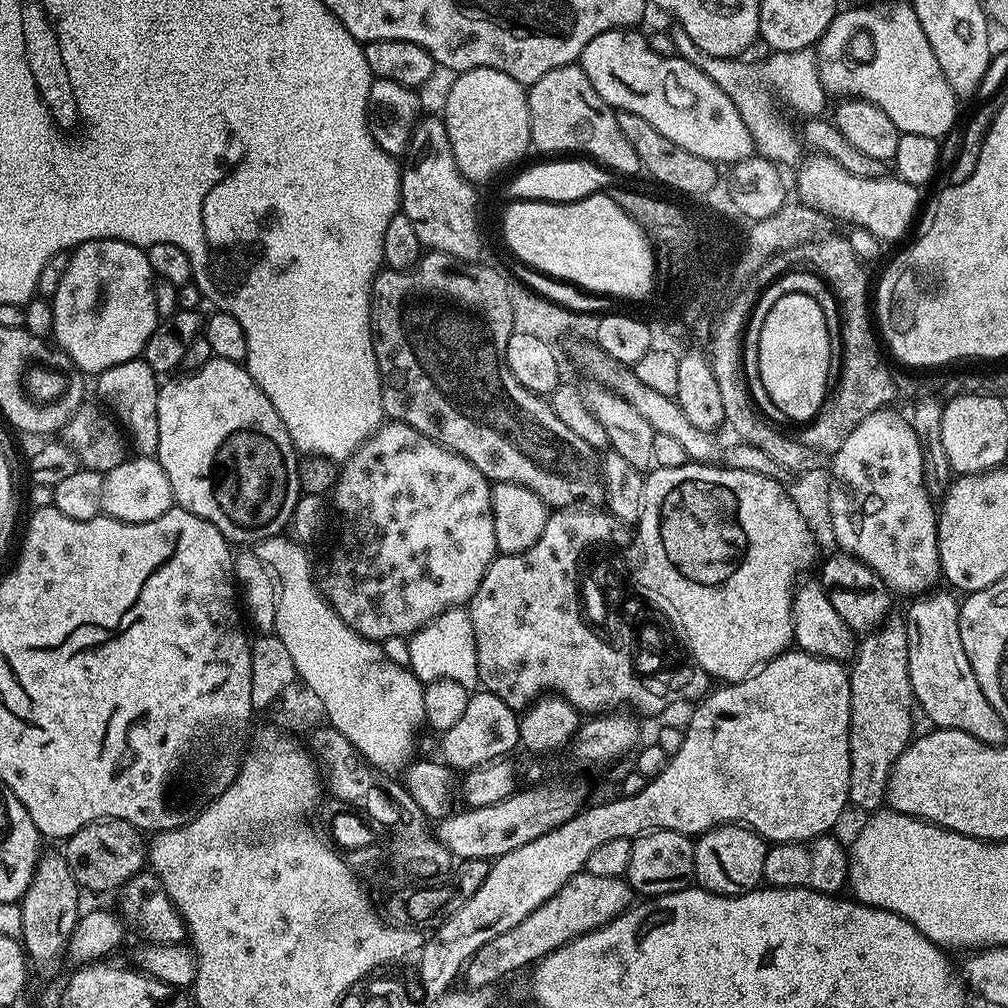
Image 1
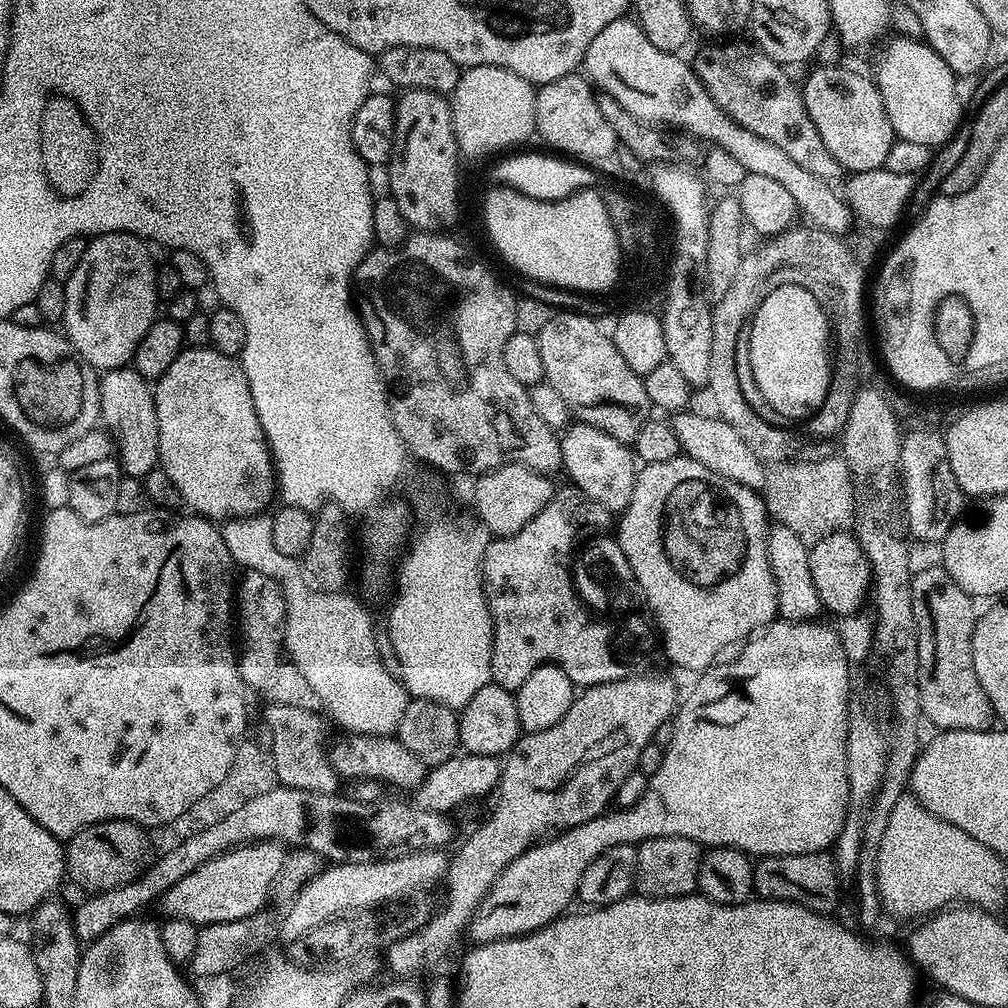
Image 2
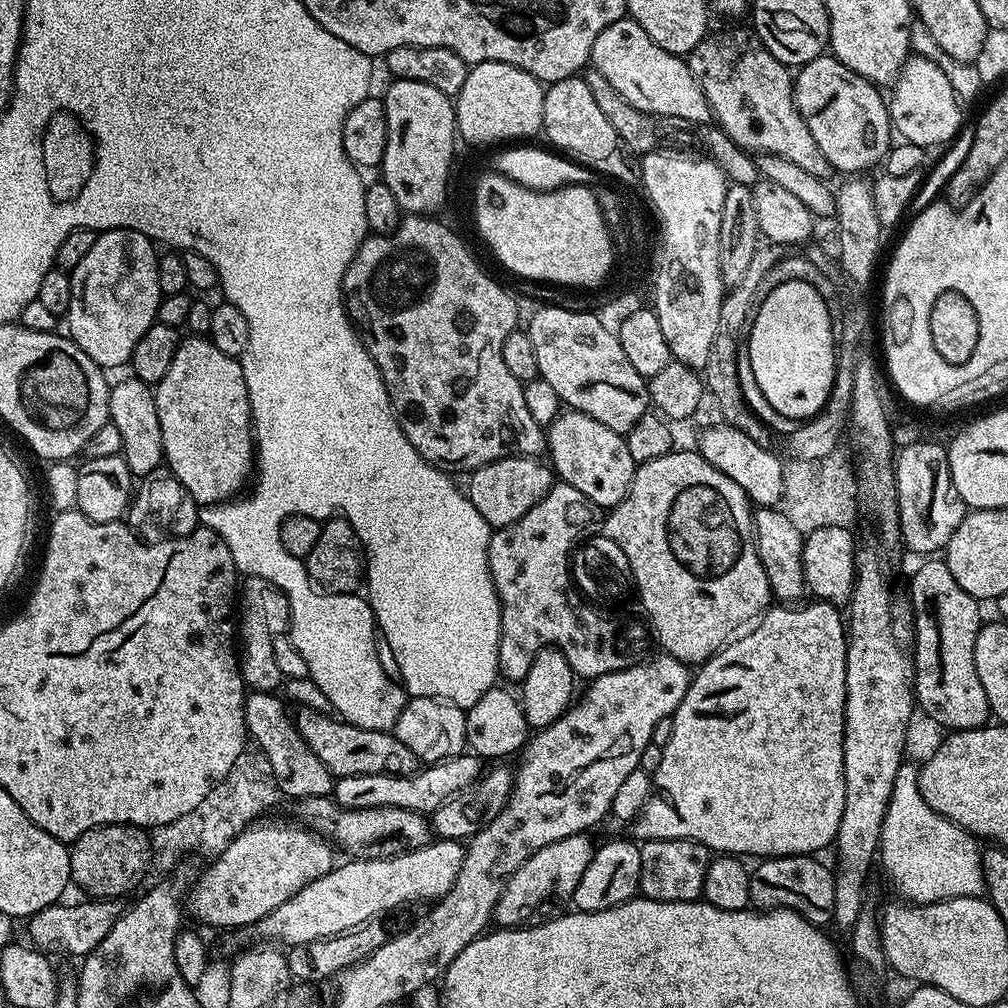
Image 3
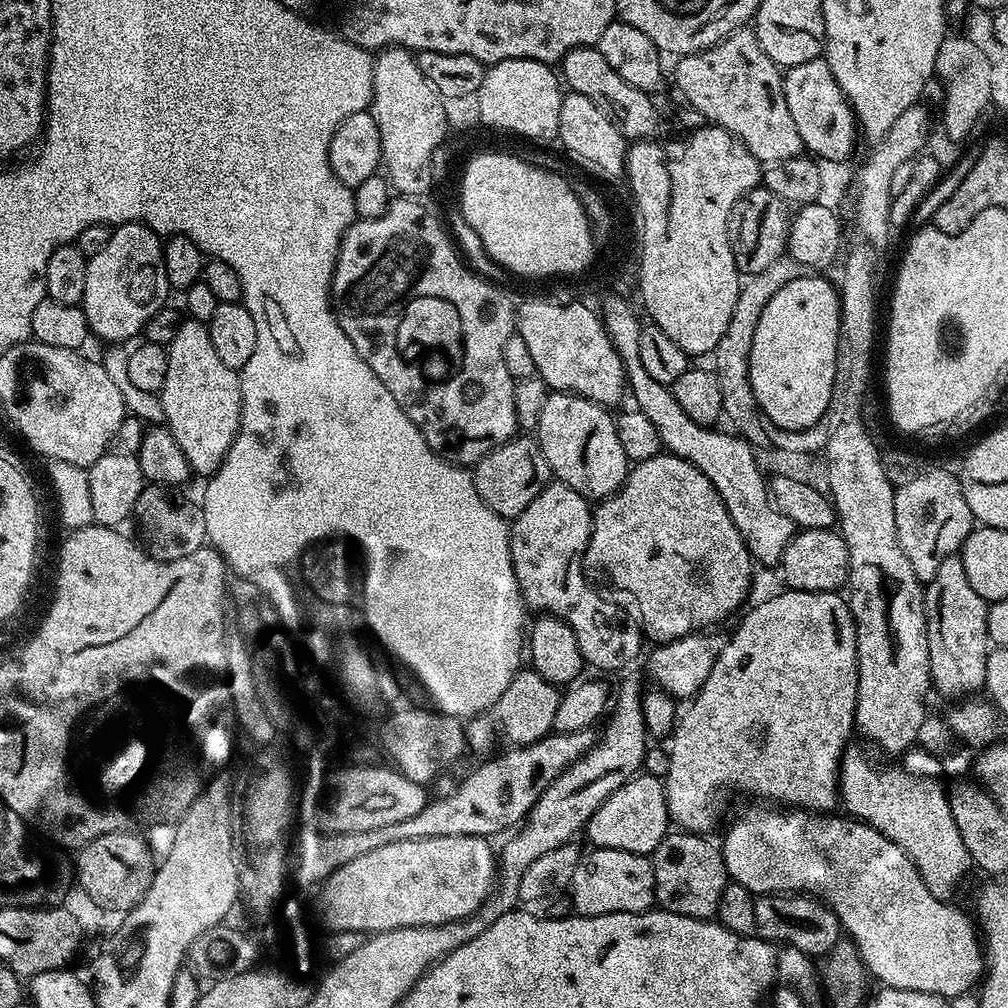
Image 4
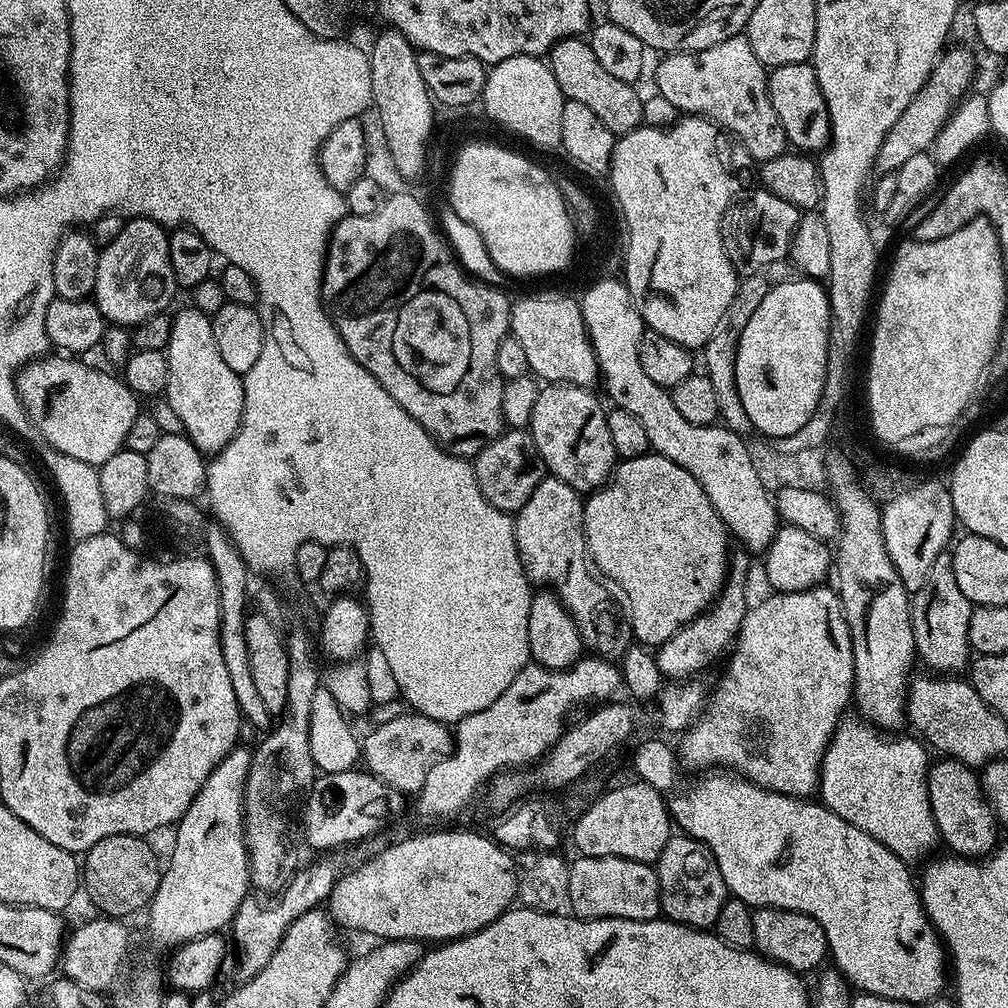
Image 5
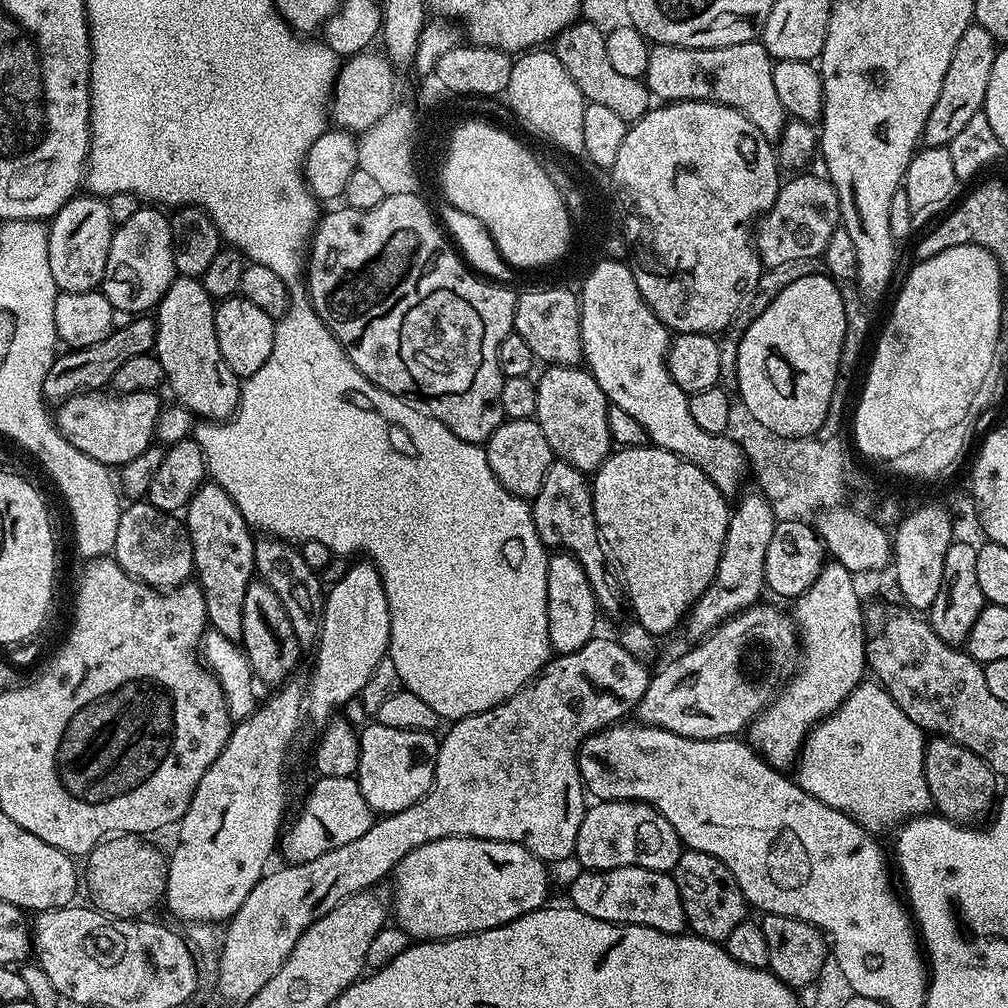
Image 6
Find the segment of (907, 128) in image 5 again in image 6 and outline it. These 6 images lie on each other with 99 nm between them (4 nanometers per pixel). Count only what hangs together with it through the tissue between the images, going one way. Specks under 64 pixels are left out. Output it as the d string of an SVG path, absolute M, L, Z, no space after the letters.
M971 23L966 30L962 30L962 38L958 38L958 46L954 46L954 58L950 70L946 70L946 78L942 78L942 90L938 90L938 102L934 102L934 110L930 110L930 118L926 118L926 126L922 137L923 143L929 148L943 148L955 138L984 107L986 86L990 86L990 70L994 70L998 42L981 24Z

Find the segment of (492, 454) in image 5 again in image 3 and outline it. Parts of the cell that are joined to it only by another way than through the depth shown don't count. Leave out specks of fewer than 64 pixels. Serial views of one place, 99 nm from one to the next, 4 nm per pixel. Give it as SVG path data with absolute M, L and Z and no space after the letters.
M513 454L504 456L501 460L495 460L484 464L467 477L466 495L470 502L474 502L474 508L493 529L509 528L514 522L522 518L551 490L554 483L554 472L547 463L544 464L536 456Z

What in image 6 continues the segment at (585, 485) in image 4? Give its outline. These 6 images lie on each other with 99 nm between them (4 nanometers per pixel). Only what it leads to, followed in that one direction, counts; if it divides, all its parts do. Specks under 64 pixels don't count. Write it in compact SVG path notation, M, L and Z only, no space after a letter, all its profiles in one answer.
M557 364L543 369L536 385L535 421L542 434L546 434L546 442L550 442L553 457L563 463L574 466L585 474L595 473L597 468L613 451L612 435L608 425L608 399L598 386L591 372L580 366Z

